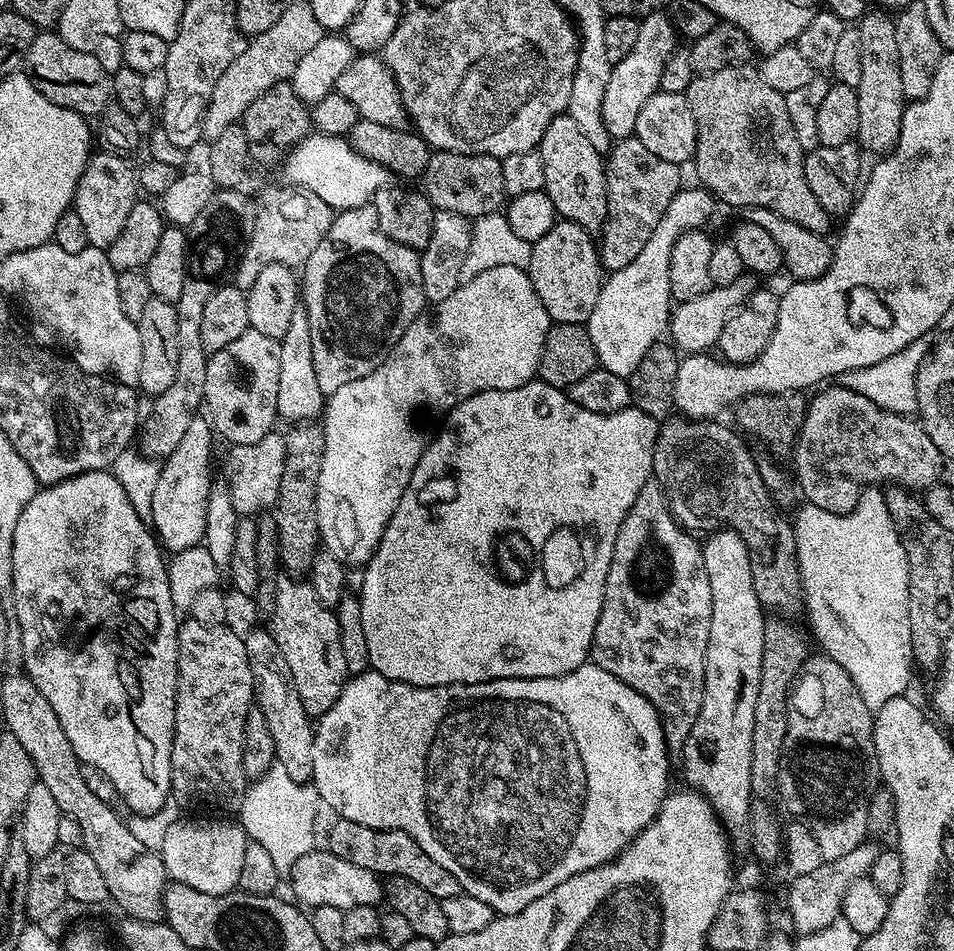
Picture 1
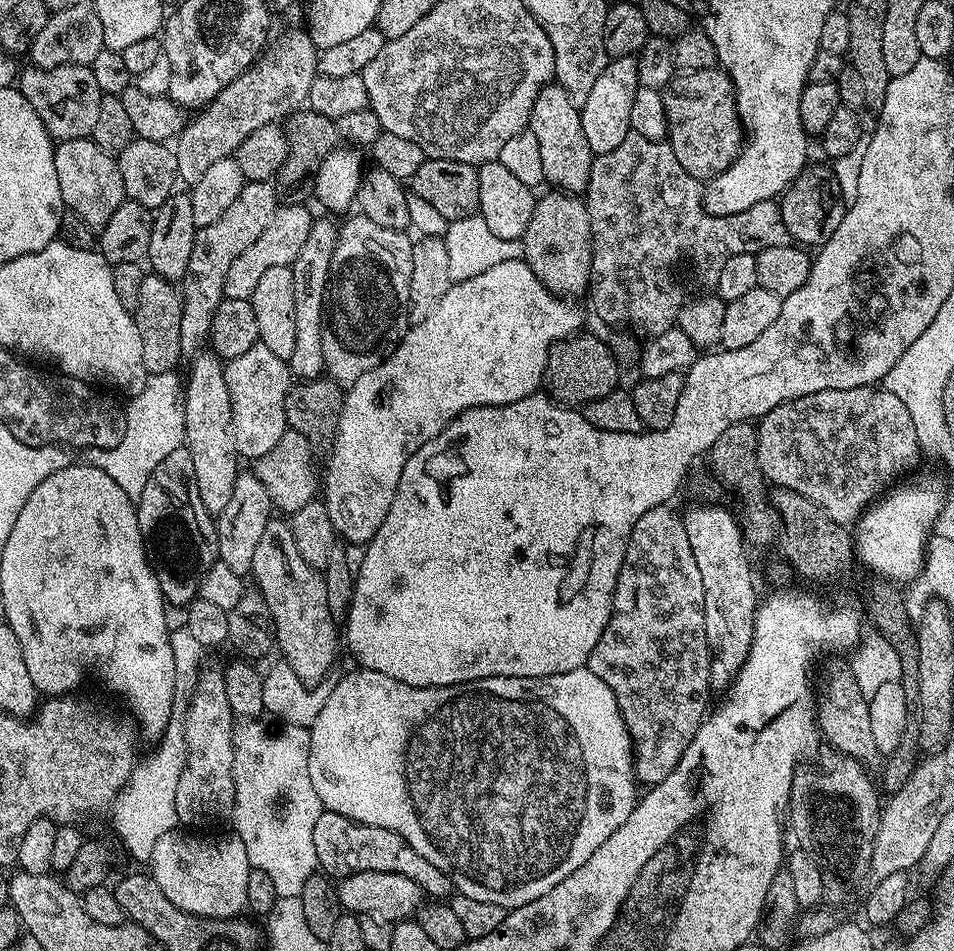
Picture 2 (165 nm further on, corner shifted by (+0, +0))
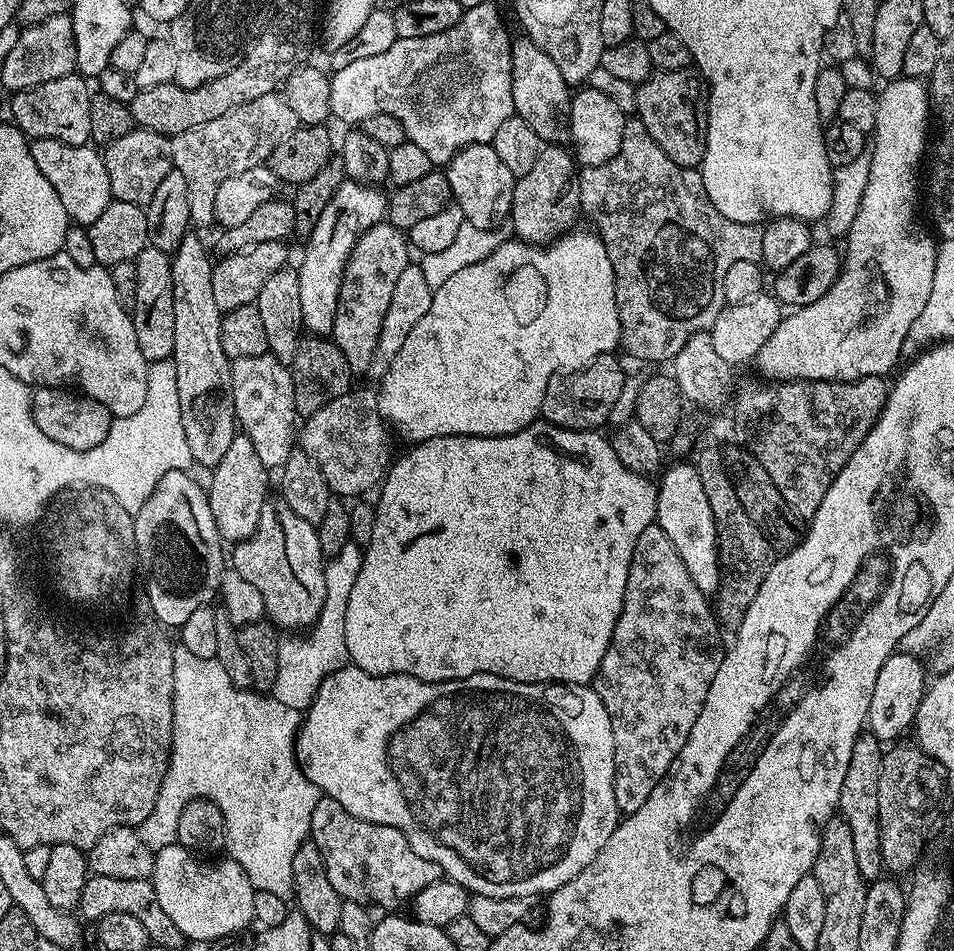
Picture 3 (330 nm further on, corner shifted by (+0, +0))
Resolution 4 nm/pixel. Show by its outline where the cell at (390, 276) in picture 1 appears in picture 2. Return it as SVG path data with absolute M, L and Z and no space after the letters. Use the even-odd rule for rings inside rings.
M352 215L336 233L322 318L324 371L327 379L345 390L366 370L381 364L400 341L408 319L410 269L414 263L414 240L407 231L386 230L370 218Z

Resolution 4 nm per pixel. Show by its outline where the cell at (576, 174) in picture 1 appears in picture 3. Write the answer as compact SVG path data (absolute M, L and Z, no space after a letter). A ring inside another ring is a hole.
M527 38L517 39L512 46L512 93L514 94L513 113L530 125L530 130L538 134L545 144L567 145L570 140L570 106L573 93L562 78L562 70L554 66L554 58L546 54Z

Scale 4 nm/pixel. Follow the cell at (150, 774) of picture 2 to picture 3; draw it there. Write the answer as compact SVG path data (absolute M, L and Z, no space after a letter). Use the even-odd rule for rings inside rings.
M182 646L174 647L172 753L158 802L154 802L150 818L138 826L142 842L153 850L176 843L178 818L189 799L213 800L218 810L222 810L226 852L230 859L246 870L246 878L250 878L257 892L267 890L270 894L278 894L278 898L291 901L294 853L304 840L309 839L310 817L322 795L296 760L296 737L300 734L301 723L301 712L285 706L271 695L234 686L219 660L198 658Z

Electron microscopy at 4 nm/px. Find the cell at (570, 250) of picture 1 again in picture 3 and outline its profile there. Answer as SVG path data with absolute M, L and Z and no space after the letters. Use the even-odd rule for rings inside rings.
M559 144L541 147L534 167L522 174L514 186L510 217L513 233L525 244L543 246L573 231L577 227L576 219L581 216L580 177L575 155Z

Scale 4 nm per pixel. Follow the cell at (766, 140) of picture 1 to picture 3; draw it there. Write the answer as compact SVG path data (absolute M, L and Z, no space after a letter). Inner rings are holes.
M688 70L653 71L649 79L637 87L635 115L642 126L646 126L650 138L654 138L654 142L658 142L658 146L678 162L678 166L699 169L706 146L708 98L701 77L690 73Z

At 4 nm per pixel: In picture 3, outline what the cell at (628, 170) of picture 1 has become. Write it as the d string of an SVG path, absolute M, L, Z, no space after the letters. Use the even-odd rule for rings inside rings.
M639 118L625 119L622 130L622 146L618 146L618 154L614 154L614 158L610 158L610 162L602 162L602 166L593 168L580 168L578 175L580 177L580 206L583 215L592 219L593 225L591 224L591 227L598 233L600 240L610 254L610 266L614 266L618 320L620 322L620 348L623 351L628 351L634 359L645 360L648 364L660 364L663 360L664 363L671 362L678 354L678 350L682 350L682 346L686 346L686 342L690 342L690 338L694 338L694 334L709 331L714 318L718 318L718 314L723 310L725 302L722 294L722 278L726 274L726 270L730 270L730 266L734 266L734 262L760 260L764 229L760 224L743 224L726 218L726 214L722 214L722 210L718 210L718 206L714 206L714 202L710 202L699 171L695 168L678 166L678 162L674 162L674 158L670 158L670 154L666 154L666 150L662 150L662 146L658 146L658 142L654 142L654 138L650 138L646 126L642 126Z

